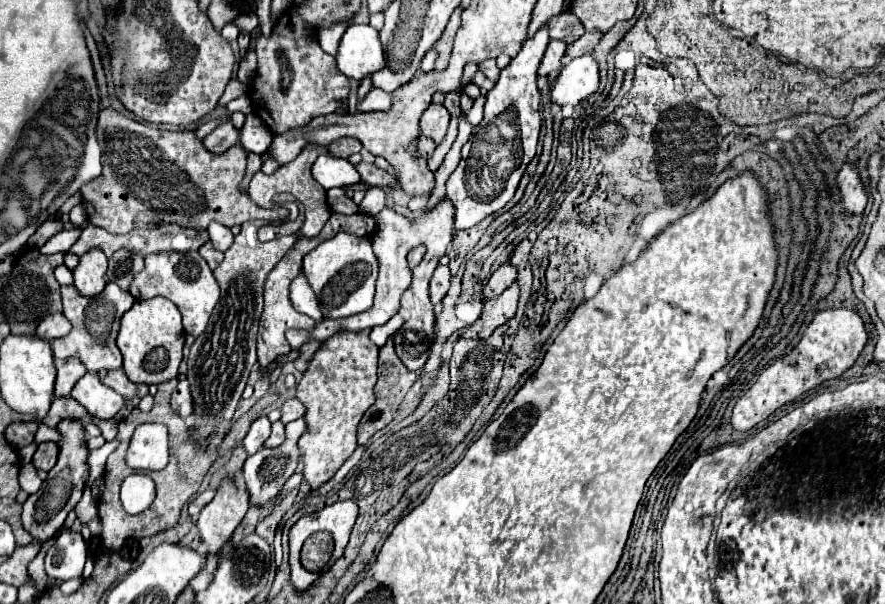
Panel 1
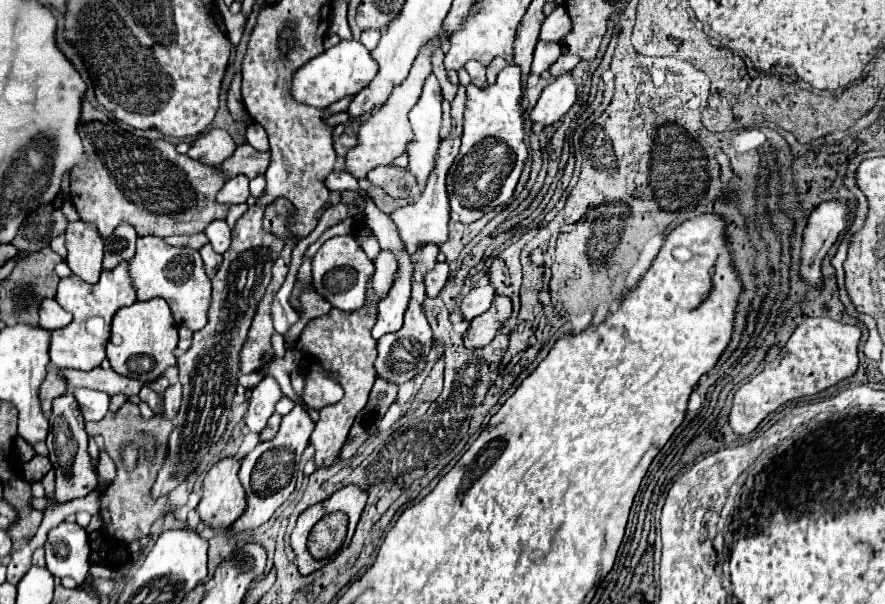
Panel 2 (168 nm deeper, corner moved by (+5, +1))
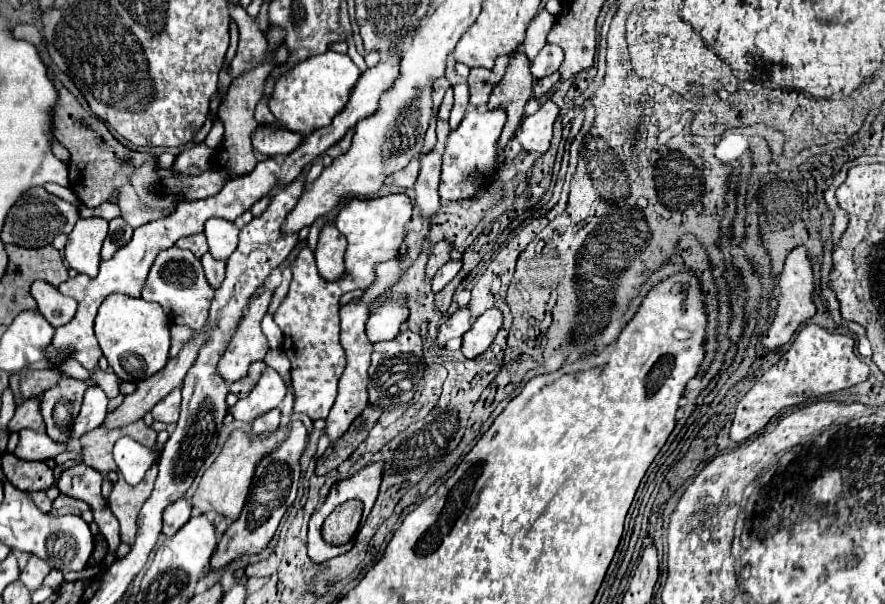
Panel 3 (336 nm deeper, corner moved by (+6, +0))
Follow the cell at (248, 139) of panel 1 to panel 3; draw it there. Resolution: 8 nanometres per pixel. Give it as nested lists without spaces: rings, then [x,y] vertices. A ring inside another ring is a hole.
[[[257,126],[253,132],[253,146],[265,156],[285,156],[301,144],[303,136],[279,126]]]

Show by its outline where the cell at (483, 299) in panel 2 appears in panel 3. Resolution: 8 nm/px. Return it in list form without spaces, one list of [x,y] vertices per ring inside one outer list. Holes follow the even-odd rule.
[[[461,308],[455,314],[451,314],[443,326],[439,326],[439,334],[437,334],[437,344],[445,346],[451,338],[461,338],[471,326],[471,318],[469,318],[469,310]]]

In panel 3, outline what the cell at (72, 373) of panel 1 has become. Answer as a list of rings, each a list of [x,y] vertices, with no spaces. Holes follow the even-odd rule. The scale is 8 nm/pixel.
[[[29,398],[23,404],[17,406],[15,416],[7,424],[7,432],[19,432],[19,430],[41,430],[43,428],[43,418],[39,412],[39,398]]]

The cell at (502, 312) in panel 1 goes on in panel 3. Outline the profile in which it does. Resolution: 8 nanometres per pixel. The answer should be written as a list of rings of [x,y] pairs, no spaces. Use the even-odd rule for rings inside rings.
[[[497,308],[481,314],[463,336],[463,348],[461,348],[463,356],[475,358],[483,354],[493,344],[495,334],[499,332],[501,324],[503,324],[503,314]]]

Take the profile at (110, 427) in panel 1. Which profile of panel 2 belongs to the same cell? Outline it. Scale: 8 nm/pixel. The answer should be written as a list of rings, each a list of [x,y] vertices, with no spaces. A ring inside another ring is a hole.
[[[104,449],[100,451],[98,463],[96,463],[96,473],[98,473],[98,479],[106,481],[106,483],[114,481],[114,477],[116,477],[116,465],[114,465],[114,461],[108,457],[108,453]]]

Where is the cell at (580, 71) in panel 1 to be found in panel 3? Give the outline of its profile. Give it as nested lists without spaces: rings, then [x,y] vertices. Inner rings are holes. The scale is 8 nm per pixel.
[[[549,100],[535,114],[525,116],[521,124],[521,132],[517,134],[517,140],[525,152],[543,156],[549,150],[553,122],[557,114],[559,114],[559,106]]]

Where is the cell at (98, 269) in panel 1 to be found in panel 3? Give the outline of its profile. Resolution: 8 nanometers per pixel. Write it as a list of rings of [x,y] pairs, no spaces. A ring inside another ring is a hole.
[[[79,218],[65,244],[65,260],[79,274],[95,276],[99,270],[99,252],[107,236],[107,220]]]

